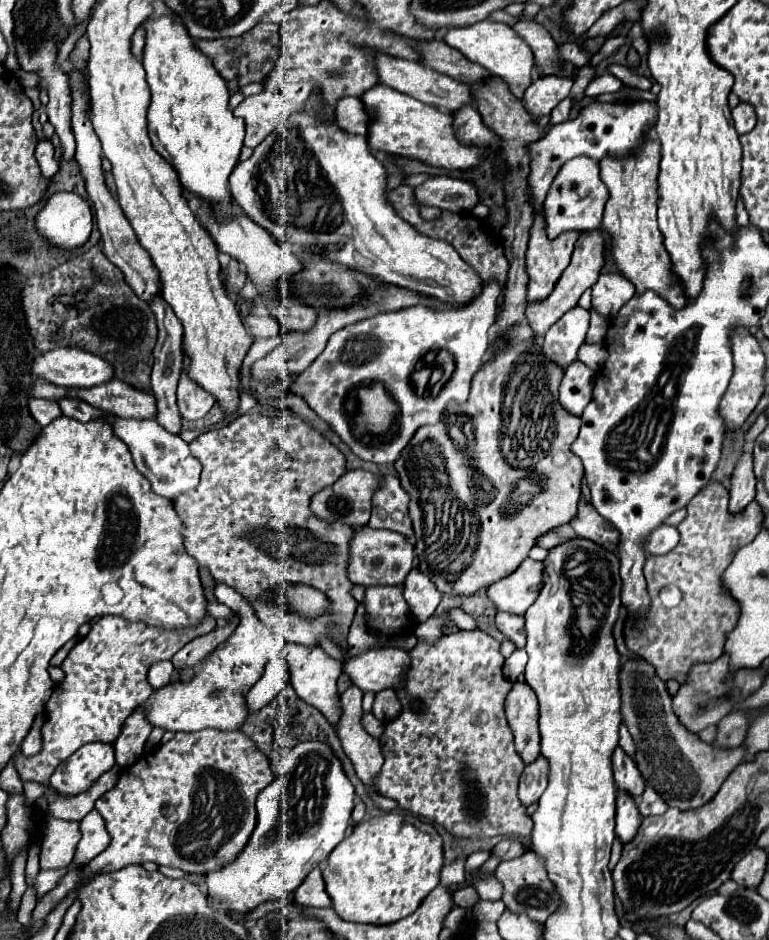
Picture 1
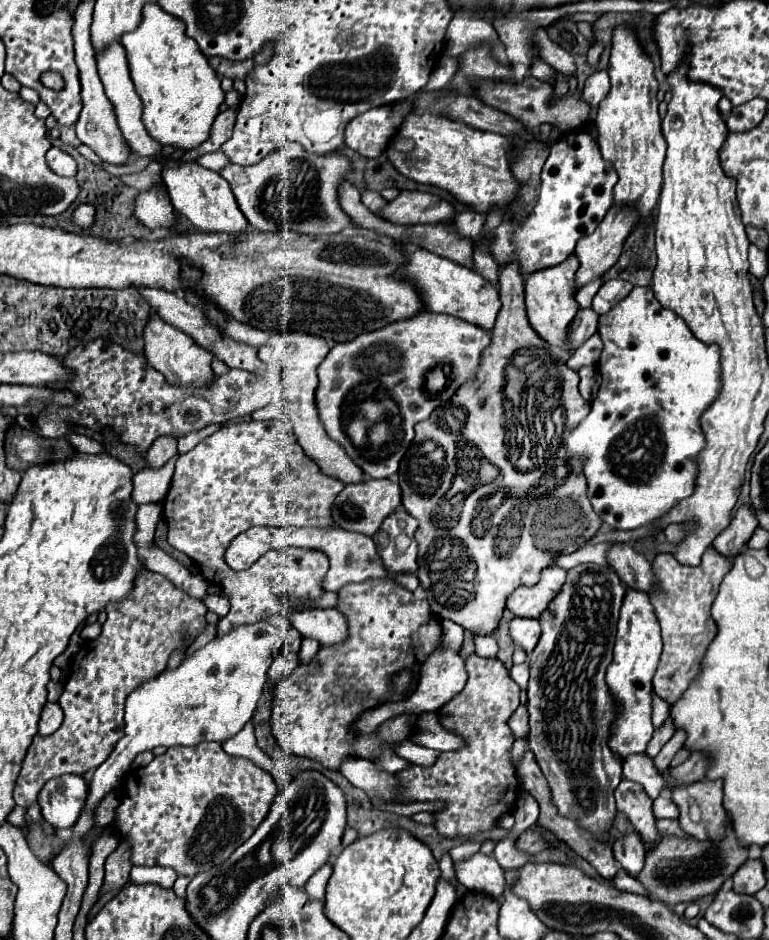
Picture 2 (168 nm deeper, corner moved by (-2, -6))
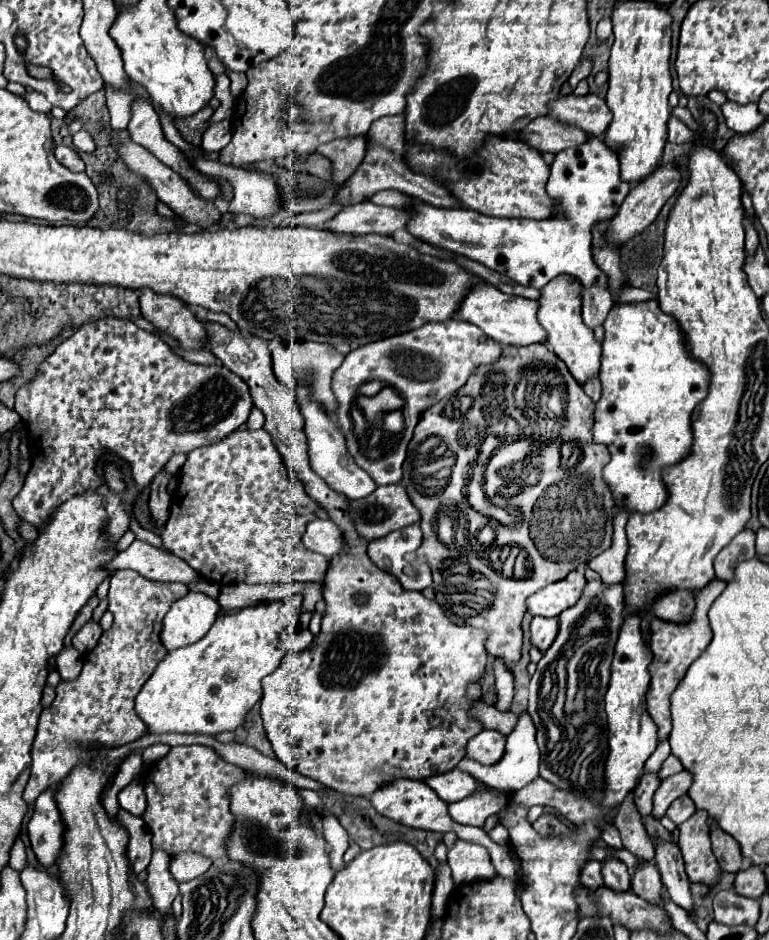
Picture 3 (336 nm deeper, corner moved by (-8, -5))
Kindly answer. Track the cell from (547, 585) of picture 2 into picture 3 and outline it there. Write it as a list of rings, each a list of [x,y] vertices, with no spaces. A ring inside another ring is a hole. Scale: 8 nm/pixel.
[[[573,570],[563,580],[557,580],[543,590],[531,594],[527,598],[527,612],[531,612],[533,616],[559,616],[565,608],[577,602],[583,584],[585,576]]]

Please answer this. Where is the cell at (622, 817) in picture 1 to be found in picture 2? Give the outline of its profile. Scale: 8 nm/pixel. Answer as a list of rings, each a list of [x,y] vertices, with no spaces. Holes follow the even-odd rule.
[[[629,831],[625,837],[613,843],[613,853],[621,869],[625,869],[631,877],[637,877],[641,873],[645,861],[645,845],[639,841],[639,835]]]

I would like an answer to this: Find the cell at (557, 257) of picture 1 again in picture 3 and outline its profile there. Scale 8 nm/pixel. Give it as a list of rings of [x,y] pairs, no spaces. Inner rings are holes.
[[[559,274],[549,284],[545,284],[545,288],[541,288],[541,296],[537,300],[539,304],[537,318],[547,332],[545,344],[567,364],[569,372],[575,376],[579,384],[583,384],[587,378],[599,372],[601,356],[601,344],[595,342],[593,330],[589,330],[581,320],[581,290],[583,284],[579,282],[579,278],[571,274]]]

